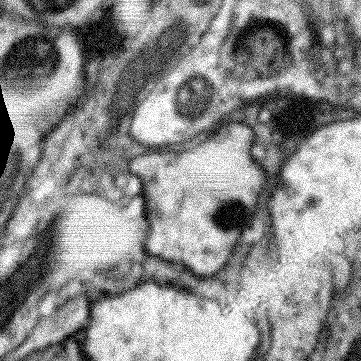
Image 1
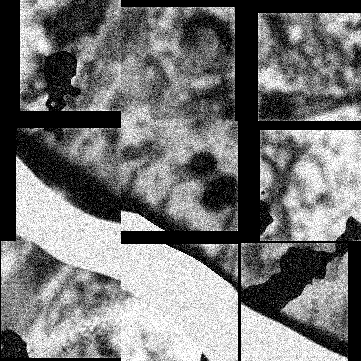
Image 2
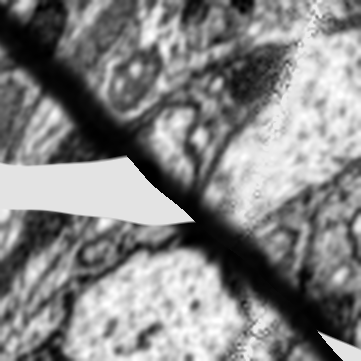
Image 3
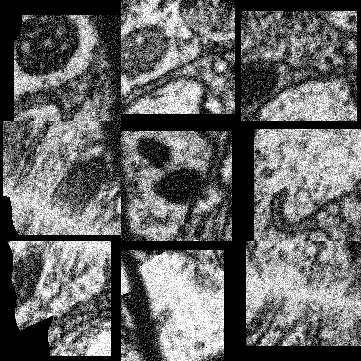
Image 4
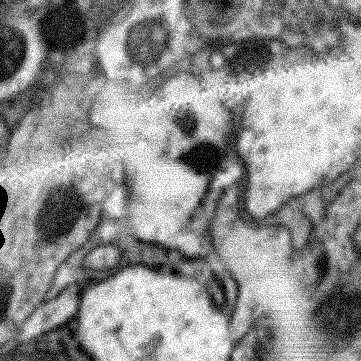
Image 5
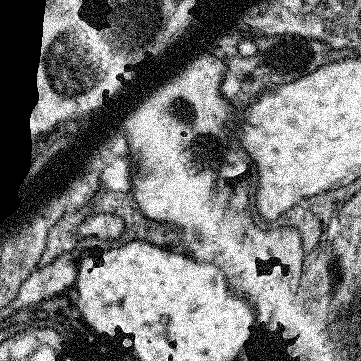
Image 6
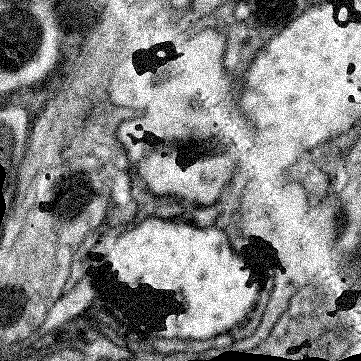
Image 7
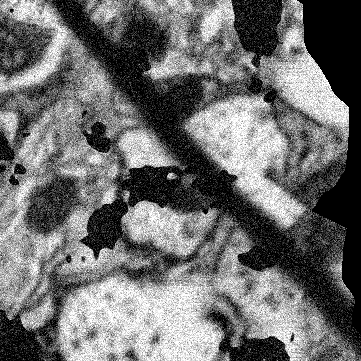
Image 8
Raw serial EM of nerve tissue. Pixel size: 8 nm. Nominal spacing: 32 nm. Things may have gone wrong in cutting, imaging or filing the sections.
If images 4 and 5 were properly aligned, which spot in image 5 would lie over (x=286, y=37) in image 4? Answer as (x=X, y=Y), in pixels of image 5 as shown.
(x=281, y=14)

